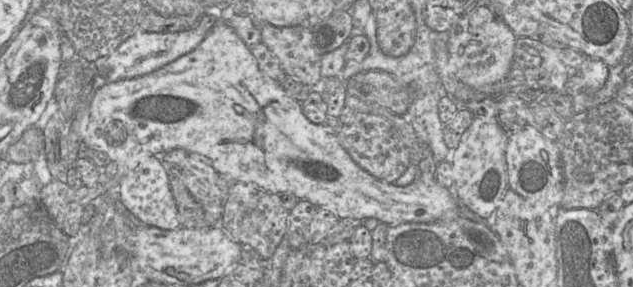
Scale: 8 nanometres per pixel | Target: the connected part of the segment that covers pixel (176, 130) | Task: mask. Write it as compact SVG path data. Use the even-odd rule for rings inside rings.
M219 20L207 33L204 40L191 52L179 57L166 66L143 76L124 79L108 83L99 88L90 103L89 122L84 135L81 137L84 147L103 151L109 160L117 166L117 174L123 178L146 157L155 154L165 154L176 148L184 149L189 154L198 154L206 159L223 178L232 182L253 183L272 193L291 193L300 200L308 200L317 208L330 210L339 219L355 219L364 221L375 218L388 226L401 223L430 223L443 219L454 219L457 214L458 201L453 190L443 187L436 181L415 179L411 184L400 187L395 183L381 181L362 169L347 153L339 142L337 133L330 130L325 124L315 124L304 115L302 104L291 98L284 88L276 81L267 77L259 68L258 63L244 41L235 30L224 20Z

